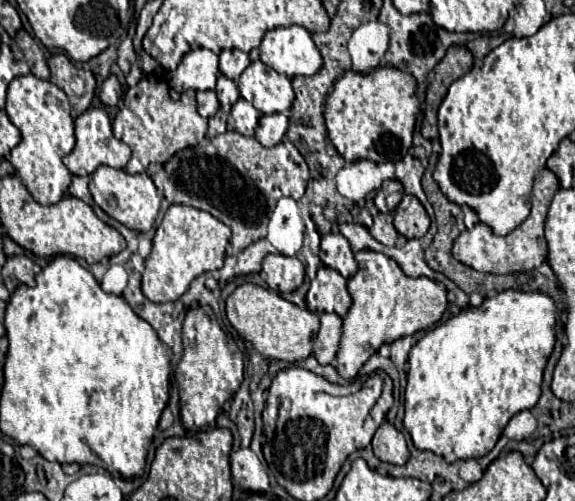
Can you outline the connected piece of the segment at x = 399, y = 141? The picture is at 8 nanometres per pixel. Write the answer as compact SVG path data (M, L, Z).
M378 68L372 74L356 74L352 70L346 72L334 84L324 110L328 138L336 146L338 154L346 162L354 162L354 160L370 160L376 164L400 162L412 146L412 132L418 114L418 100L414 90L416 90L416 80L410 74L404 74L402 70L396 68Z

